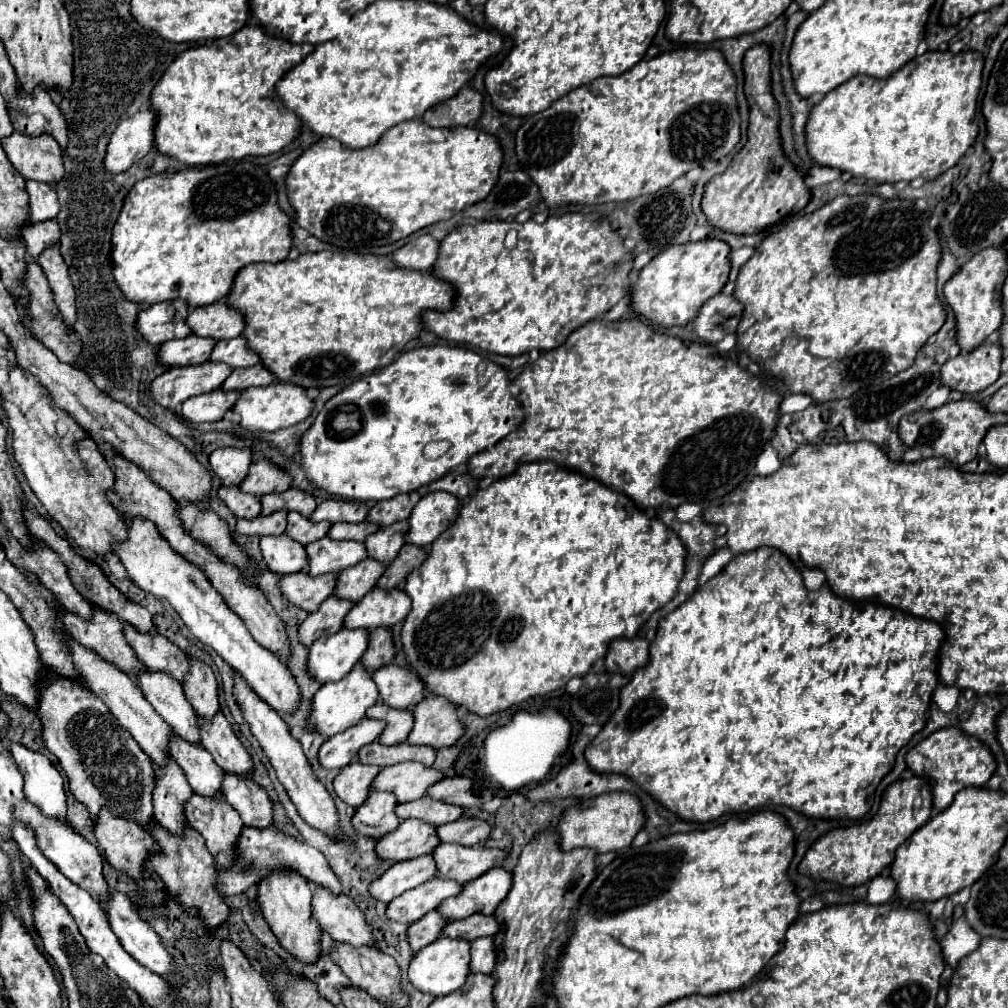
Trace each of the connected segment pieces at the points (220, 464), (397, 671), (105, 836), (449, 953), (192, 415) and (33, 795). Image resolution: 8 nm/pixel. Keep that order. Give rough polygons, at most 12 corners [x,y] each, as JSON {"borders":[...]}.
{"borders":[[[217,448],[209,456],[221,486],[237,486],[251,464],[249,448]],[[387,664],[373,672],[379,702],[411,708],[425,686],[411,670]],[[99,810],[93,834],[107,862],[139,878],[155,840]],[[439,936],[409,964],[419,992],[447,996],[467,978],[469,942]],[[213,390],[181,404],[193,424],[217,422],[231,410],[235,394]],[[11,744],[23,794],[67,822],[63,778],[47,756]]]}

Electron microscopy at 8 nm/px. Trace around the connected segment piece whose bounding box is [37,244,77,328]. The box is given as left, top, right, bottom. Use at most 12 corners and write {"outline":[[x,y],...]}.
{"outline":[[49,246],[37,262],[49,280],[63,324],[77,322],[75,290],[61,256]]}

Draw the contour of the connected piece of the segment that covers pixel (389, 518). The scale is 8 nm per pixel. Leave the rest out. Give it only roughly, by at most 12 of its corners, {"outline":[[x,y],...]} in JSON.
{"outline":[[409,494],[373,504],[365,522],[387,528],[407,520]]}

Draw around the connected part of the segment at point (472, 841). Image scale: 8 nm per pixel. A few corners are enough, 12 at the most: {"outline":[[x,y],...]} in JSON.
{"outline":[[477,818],[437,826],[441,842],[475,846],[491,826]]}

